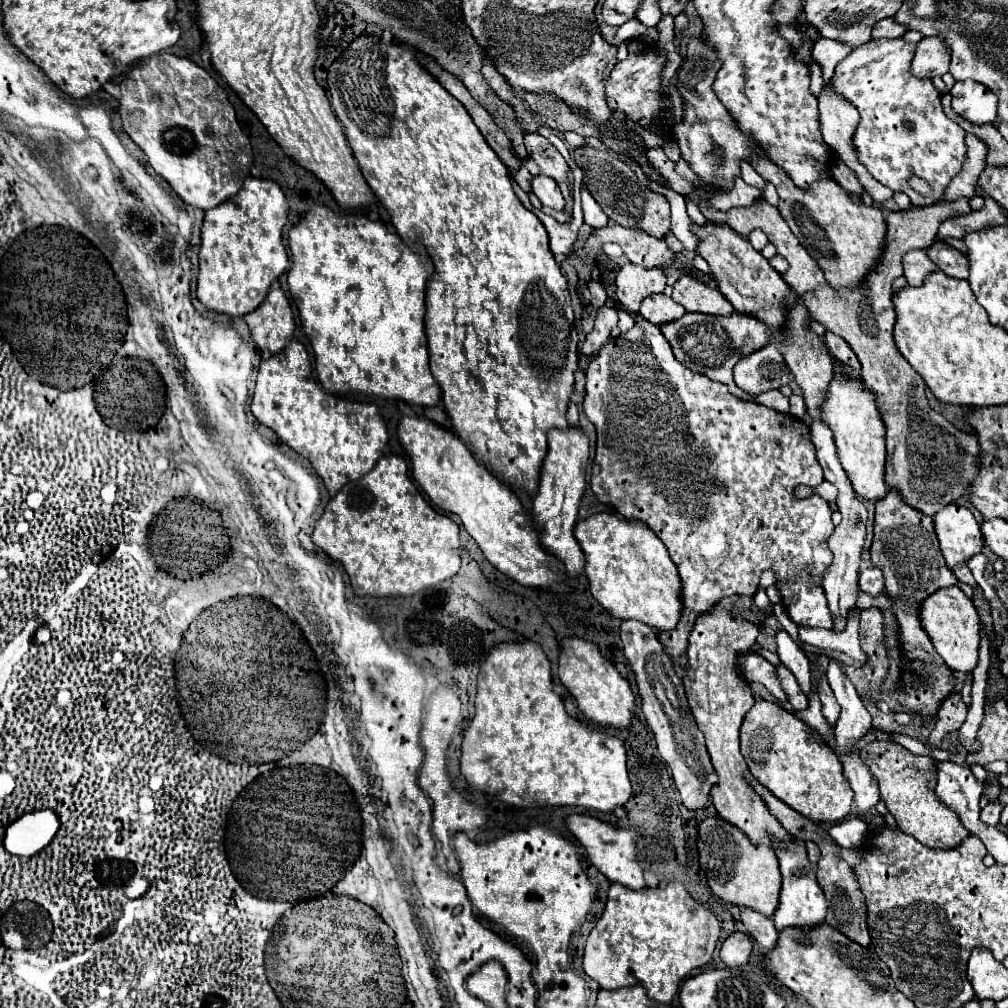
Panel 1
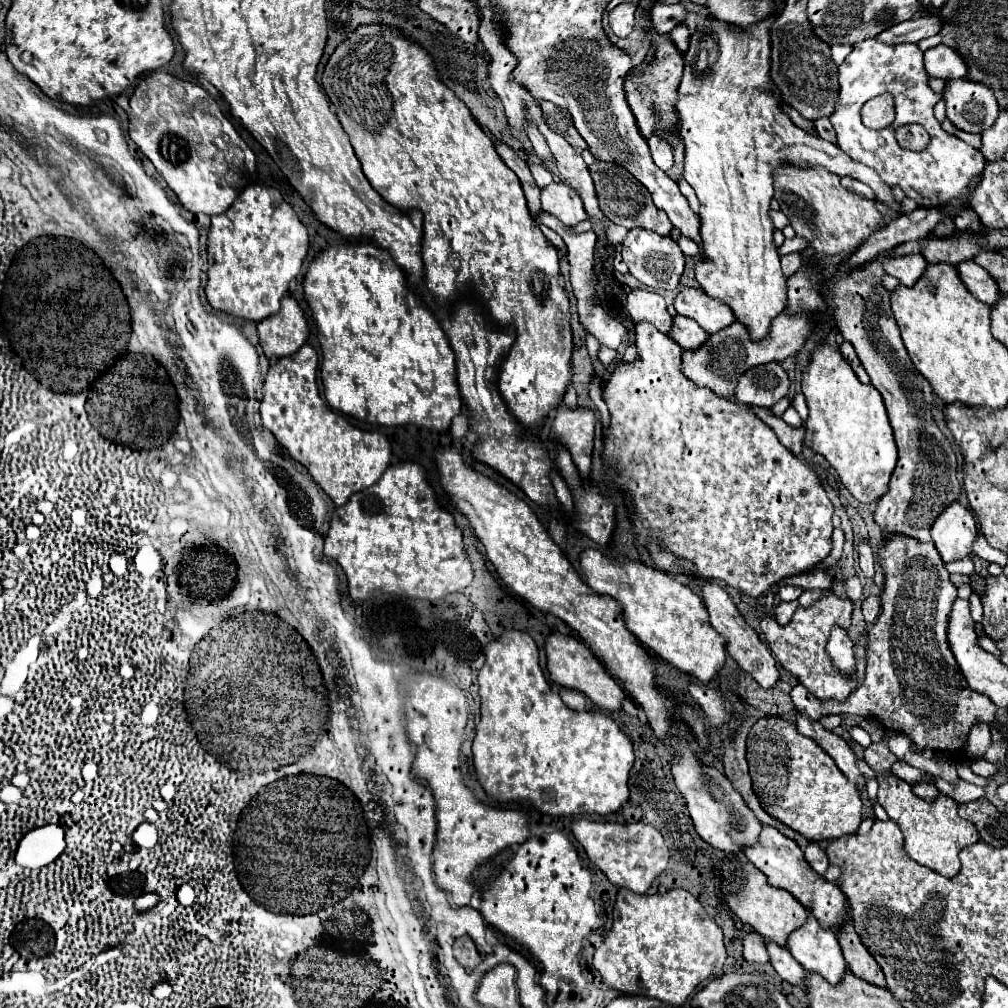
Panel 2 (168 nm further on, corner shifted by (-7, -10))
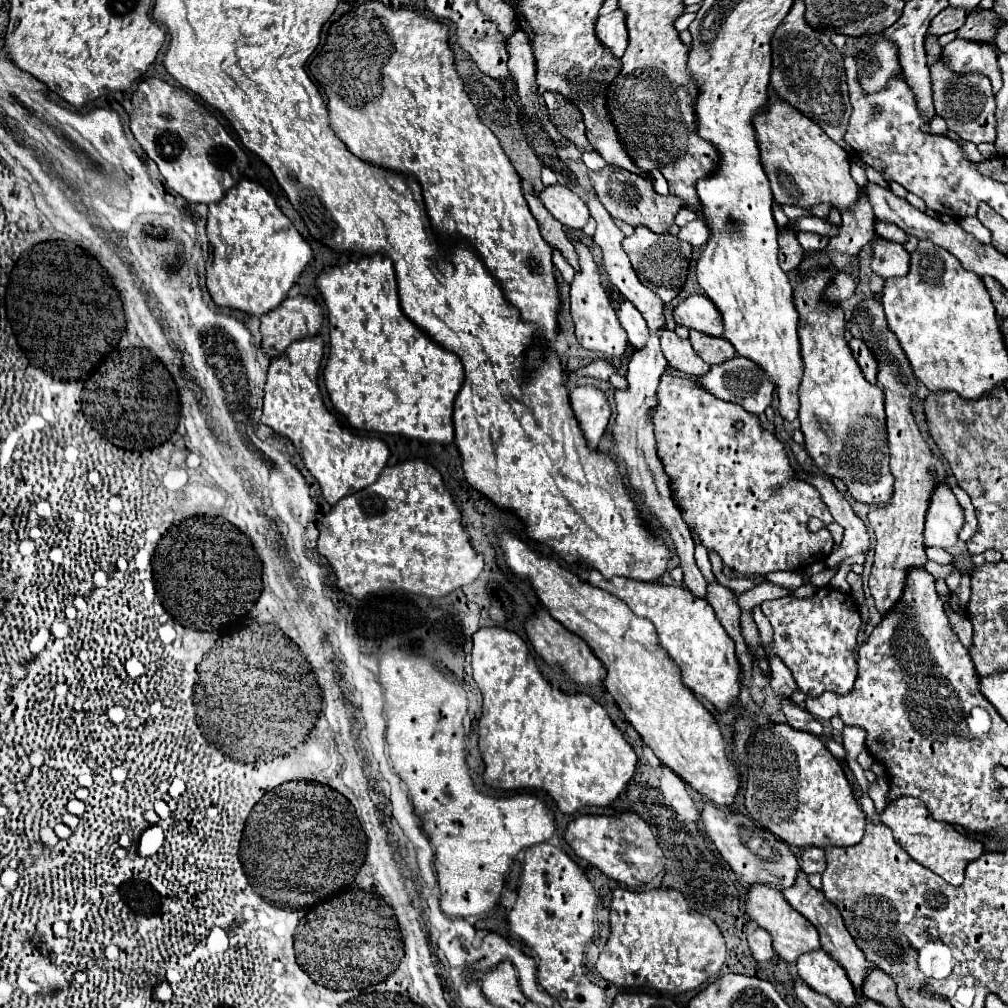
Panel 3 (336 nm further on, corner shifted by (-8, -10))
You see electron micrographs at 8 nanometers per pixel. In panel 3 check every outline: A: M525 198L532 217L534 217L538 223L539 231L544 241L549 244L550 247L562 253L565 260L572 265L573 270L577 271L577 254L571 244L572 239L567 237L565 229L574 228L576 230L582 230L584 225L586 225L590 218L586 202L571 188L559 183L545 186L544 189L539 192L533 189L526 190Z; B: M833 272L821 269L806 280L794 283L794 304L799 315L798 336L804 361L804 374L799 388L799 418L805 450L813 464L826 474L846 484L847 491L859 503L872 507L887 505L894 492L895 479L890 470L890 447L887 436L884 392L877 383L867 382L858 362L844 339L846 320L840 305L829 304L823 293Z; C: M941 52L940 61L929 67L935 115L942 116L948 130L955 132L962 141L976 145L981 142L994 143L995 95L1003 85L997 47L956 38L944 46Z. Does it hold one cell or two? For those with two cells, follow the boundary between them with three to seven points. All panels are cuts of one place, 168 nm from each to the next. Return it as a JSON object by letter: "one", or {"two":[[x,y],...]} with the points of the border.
{"A":{"two":[[538,192],[537,195],[541,203],[566,227]]},"B":"one","C":{"two":[[940,59],[946,66],[958,73],[982,73],[989,80],[994,95]]}}

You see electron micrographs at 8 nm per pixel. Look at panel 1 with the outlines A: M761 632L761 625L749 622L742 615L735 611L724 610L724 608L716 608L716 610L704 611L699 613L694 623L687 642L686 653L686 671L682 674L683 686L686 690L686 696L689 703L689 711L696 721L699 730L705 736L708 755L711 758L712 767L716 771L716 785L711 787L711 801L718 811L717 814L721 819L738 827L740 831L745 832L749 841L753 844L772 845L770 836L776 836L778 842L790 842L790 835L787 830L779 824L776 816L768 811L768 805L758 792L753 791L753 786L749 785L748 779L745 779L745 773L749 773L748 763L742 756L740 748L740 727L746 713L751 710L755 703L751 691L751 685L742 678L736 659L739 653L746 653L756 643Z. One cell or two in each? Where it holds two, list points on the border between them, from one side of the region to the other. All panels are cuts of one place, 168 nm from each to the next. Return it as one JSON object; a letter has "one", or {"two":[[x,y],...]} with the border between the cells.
{"A":"one"}

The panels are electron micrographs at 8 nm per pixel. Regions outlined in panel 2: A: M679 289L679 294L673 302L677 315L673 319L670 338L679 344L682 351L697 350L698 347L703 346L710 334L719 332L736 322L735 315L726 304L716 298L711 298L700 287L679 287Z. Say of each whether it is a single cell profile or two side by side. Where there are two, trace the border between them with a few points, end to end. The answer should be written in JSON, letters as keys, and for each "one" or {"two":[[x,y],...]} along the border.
{"A":{"two":[[677,315],[690,317],[709,334]]}}

